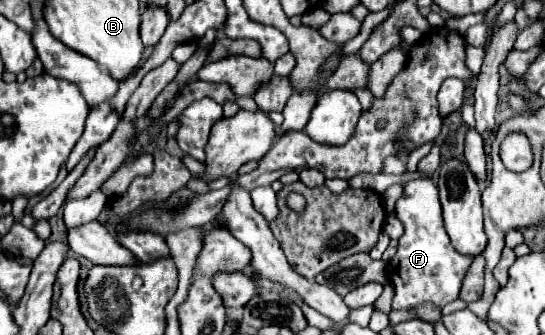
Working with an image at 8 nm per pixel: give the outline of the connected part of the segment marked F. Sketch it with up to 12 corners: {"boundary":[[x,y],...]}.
{"boundary":[[432,179],[402,187],[392,309],[458,299],[452,251]]}

